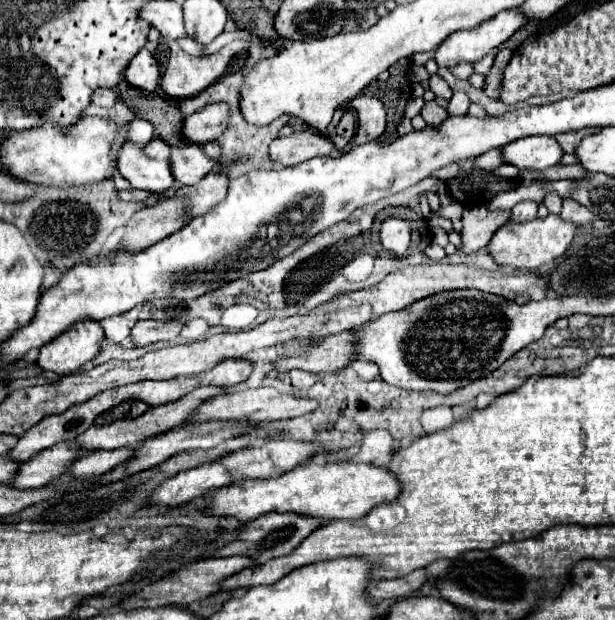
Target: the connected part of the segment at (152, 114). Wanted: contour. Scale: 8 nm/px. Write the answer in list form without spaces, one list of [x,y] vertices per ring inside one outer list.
[[[120,79],[118,83],[118,91],[120,91],[120,99],[138,115],[148,119],[154,127],[156,127],[156,135],[160,139],[164,139],[168,145],[172,147],[182,147],[188,145],[182,137],[180,137],[180,127],[182,127],[182,113],[180,109],[162,99],[158,93],[148,93],[148,91],[140,91],[138,87],[132,87],[126,79]]]

